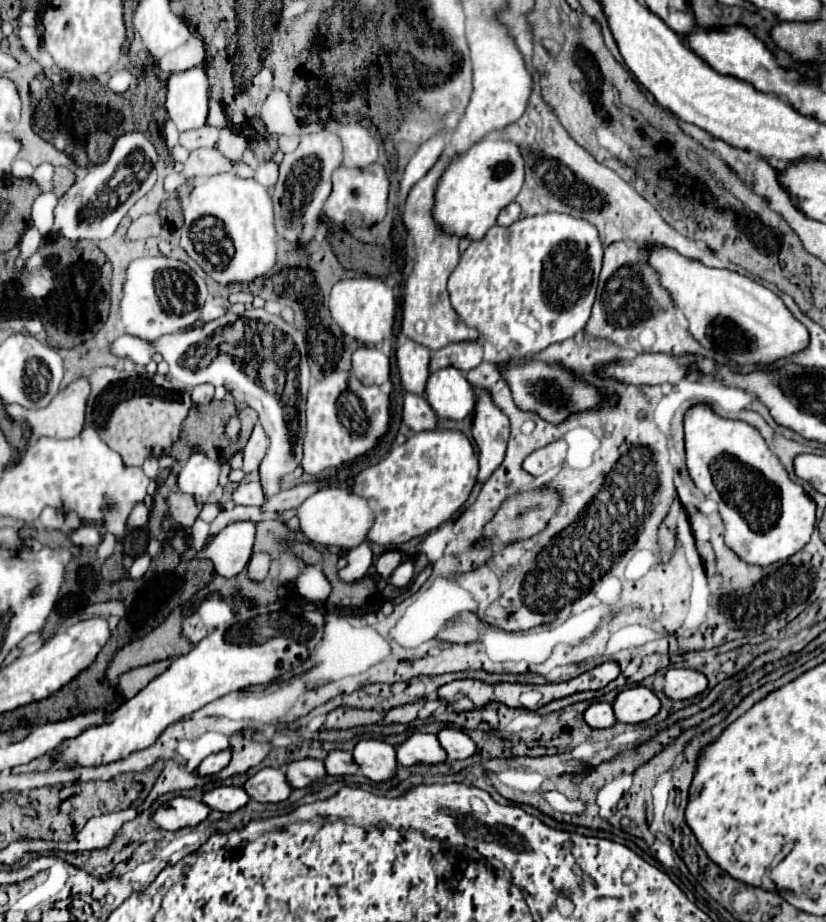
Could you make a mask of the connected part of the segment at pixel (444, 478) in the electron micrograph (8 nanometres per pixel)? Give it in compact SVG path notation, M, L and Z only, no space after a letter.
M458 429L420 431L408 437L402 445L394 445L382 461L366 467L354 477L352 491L366 499L372 499L378 507L376 521L368 533L368 541L378 545L400 545L436 529L466 503L468 495L476 485L476 475L478 475L478 455L470 439Z

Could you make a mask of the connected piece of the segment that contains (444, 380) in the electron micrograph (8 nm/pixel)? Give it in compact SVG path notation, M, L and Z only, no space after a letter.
M446 367L430 373L426 381L426 401L438 417L464 419L476 405L476 393L462 371Z

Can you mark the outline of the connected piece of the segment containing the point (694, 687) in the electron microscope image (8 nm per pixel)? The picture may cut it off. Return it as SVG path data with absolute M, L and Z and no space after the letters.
M668 669L664 681L664 695L670 699L688 699L708 687L706 677L694 669Z

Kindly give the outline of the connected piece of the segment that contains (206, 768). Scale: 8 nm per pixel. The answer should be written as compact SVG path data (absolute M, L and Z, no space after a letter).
M228 747L228 749L224 749L224 751L220 751L220 753L214 753L214 755L208 755L200 765L198 765L198 775L212 775L212 773L218 773L218 771L222 771L228 763L230 763L230 759L232 759L232 747Z

